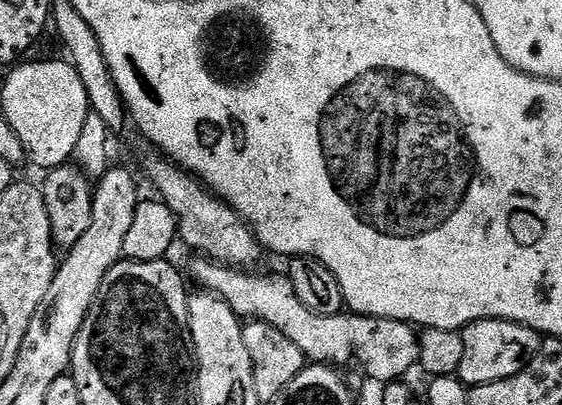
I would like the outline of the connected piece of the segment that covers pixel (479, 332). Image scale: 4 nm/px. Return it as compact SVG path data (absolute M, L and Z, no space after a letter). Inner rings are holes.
M487 317L470 323L462 330L462 363L458 374L460 382L471 387L510 379L525 369L534 355L538 355L541 344L541 334L517 321Z

